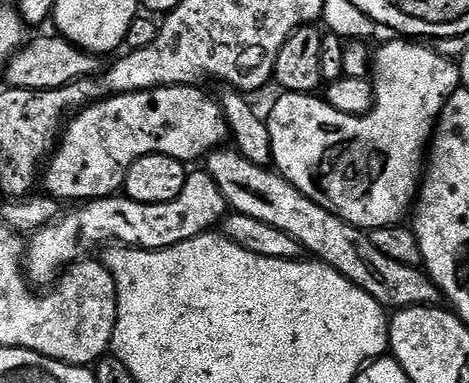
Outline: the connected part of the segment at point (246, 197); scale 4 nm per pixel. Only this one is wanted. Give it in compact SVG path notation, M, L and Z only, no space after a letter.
M222 147L213 150L207 158L207 171L211 179L223 191L225 204L234 213L251 215L262 223L271 223L279 231L287 231L310 258L330 265L339 275L343 275L355 287L367 291L386 310L413 309L416 305L432 306L439 290L429 278L424 268L407 263L395 263L388 255L383 255L375 243L371 243L368 232L358 229L356 225L339 219L331 211L319 207L303 191L299 191L286 177L272 168L251 163L236 148Z

